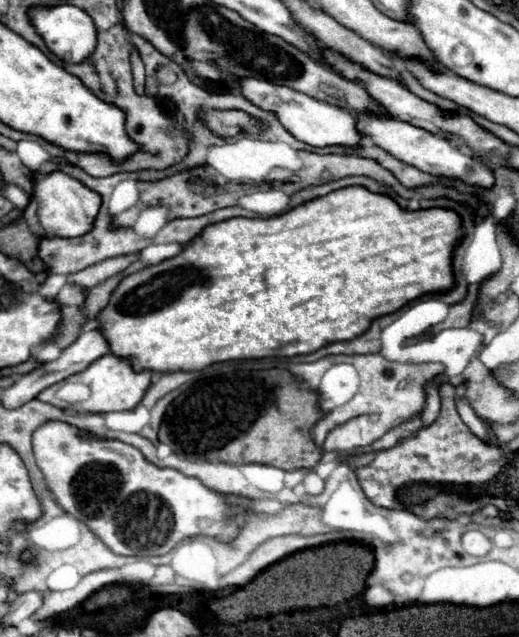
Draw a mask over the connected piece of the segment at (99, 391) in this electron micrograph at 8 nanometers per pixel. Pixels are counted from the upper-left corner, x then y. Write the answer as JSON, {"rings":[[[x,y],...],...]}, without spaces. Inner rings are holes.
{"rings":[[[104,354],[94,364],[90,364],[82,374],[74,374],[66,380],[53,384],[42,390],[36,398],[61,409],[78,410],[78,412],[110,412],[110,410],[134,410],[146,390],[152,384],[152,370],[132,370],[132,362],[126,358],[116,358],[116,354]]]}

